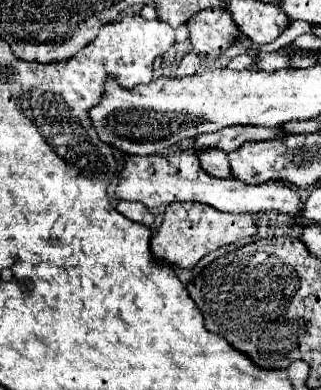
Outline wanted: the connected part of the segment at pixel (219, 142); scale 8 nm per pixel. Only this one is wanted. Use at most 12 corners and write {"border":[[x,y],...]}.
{"border":[[226,127],[194,139],[194,151],[236,151],[246,141],[282,137],[278,127]]}

